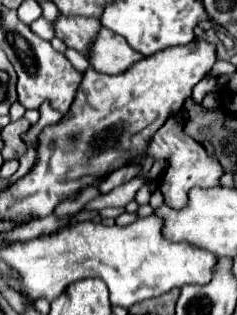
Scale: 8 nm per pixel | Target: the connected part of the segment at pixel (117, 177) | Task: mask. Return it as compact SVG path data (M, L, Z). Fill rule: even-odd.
M126 164L126 166L114 170L112 174L108 174L106 180L102 180L102 184L100 184L100 192L106 194L106 192L110 192L112 188L116 188L116 186L120 186L120 184L132 180L134 176L140 174L140 170L142 170L142 164Z

